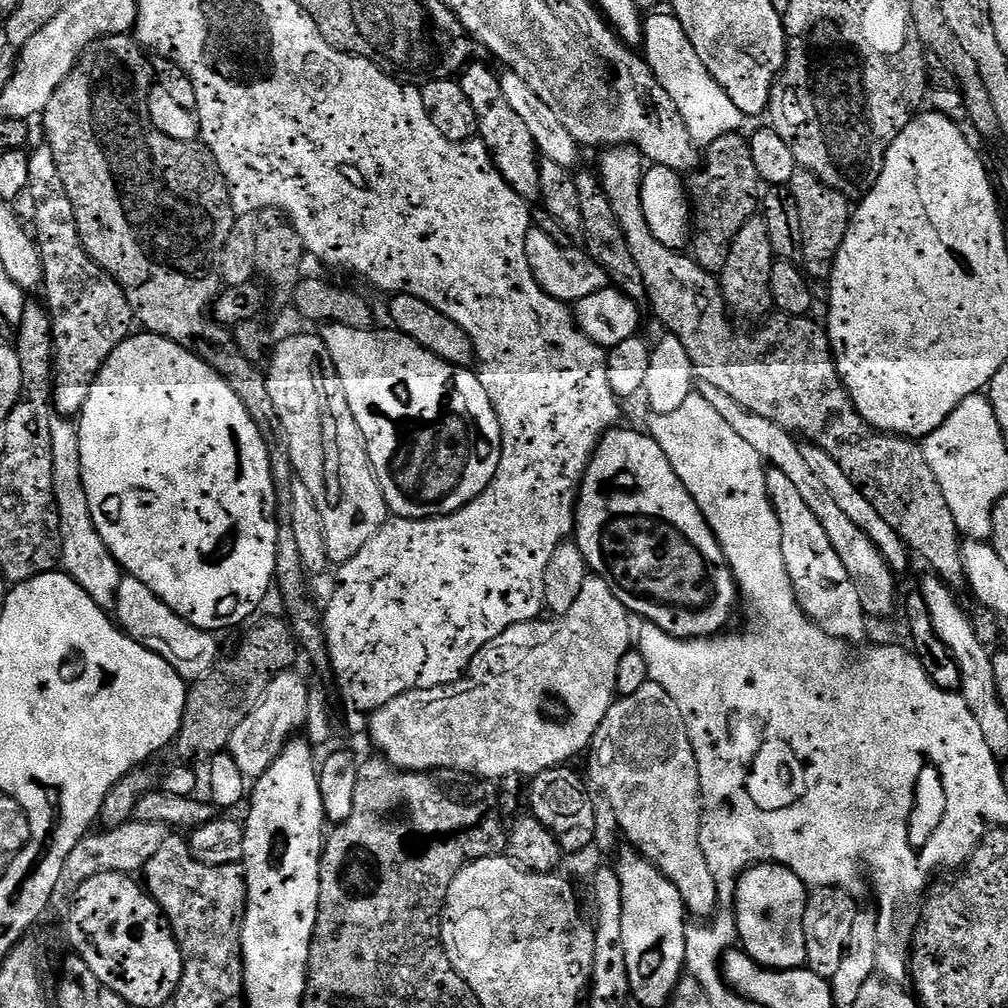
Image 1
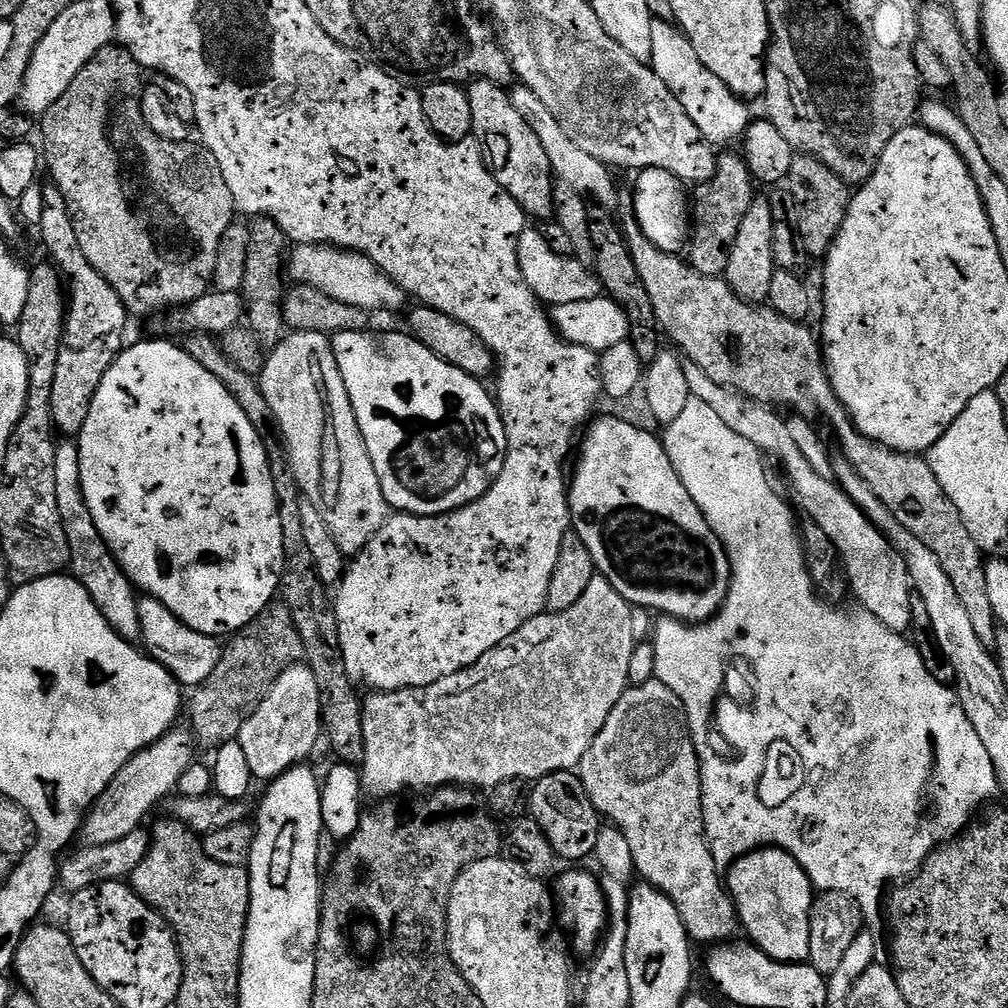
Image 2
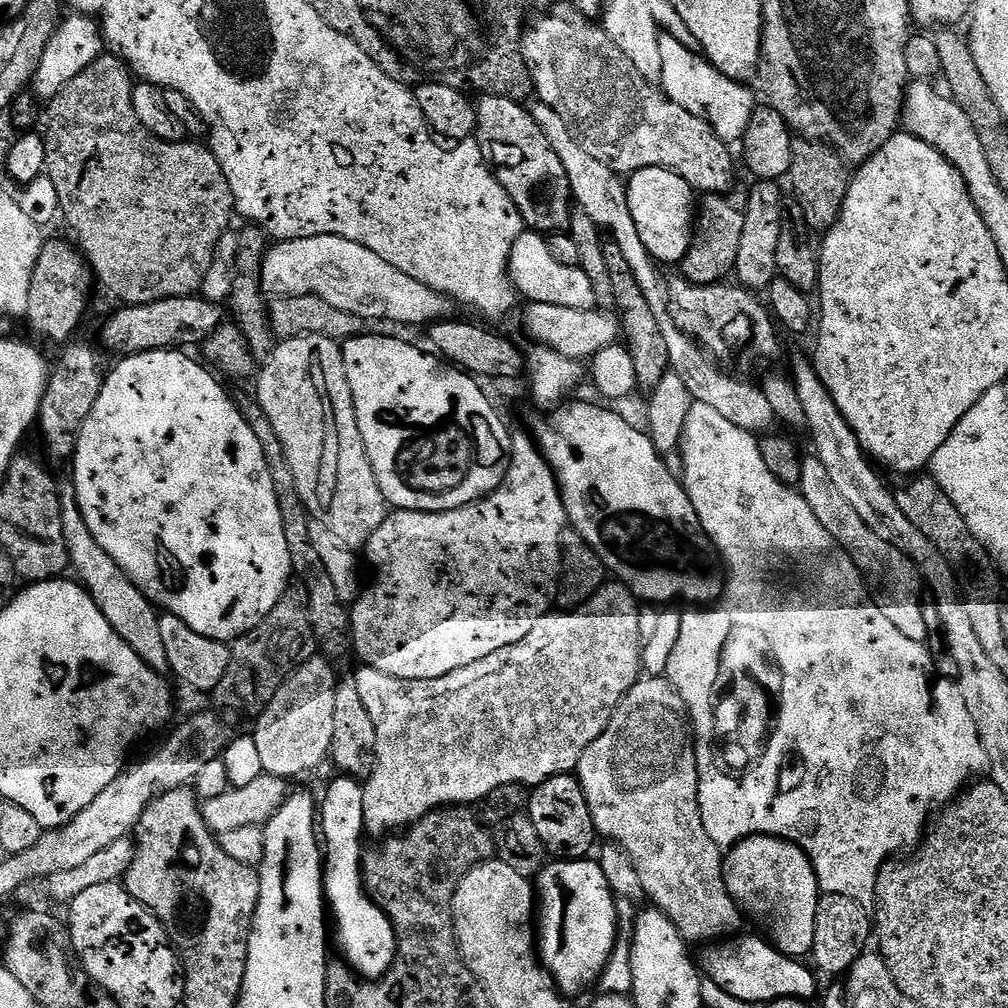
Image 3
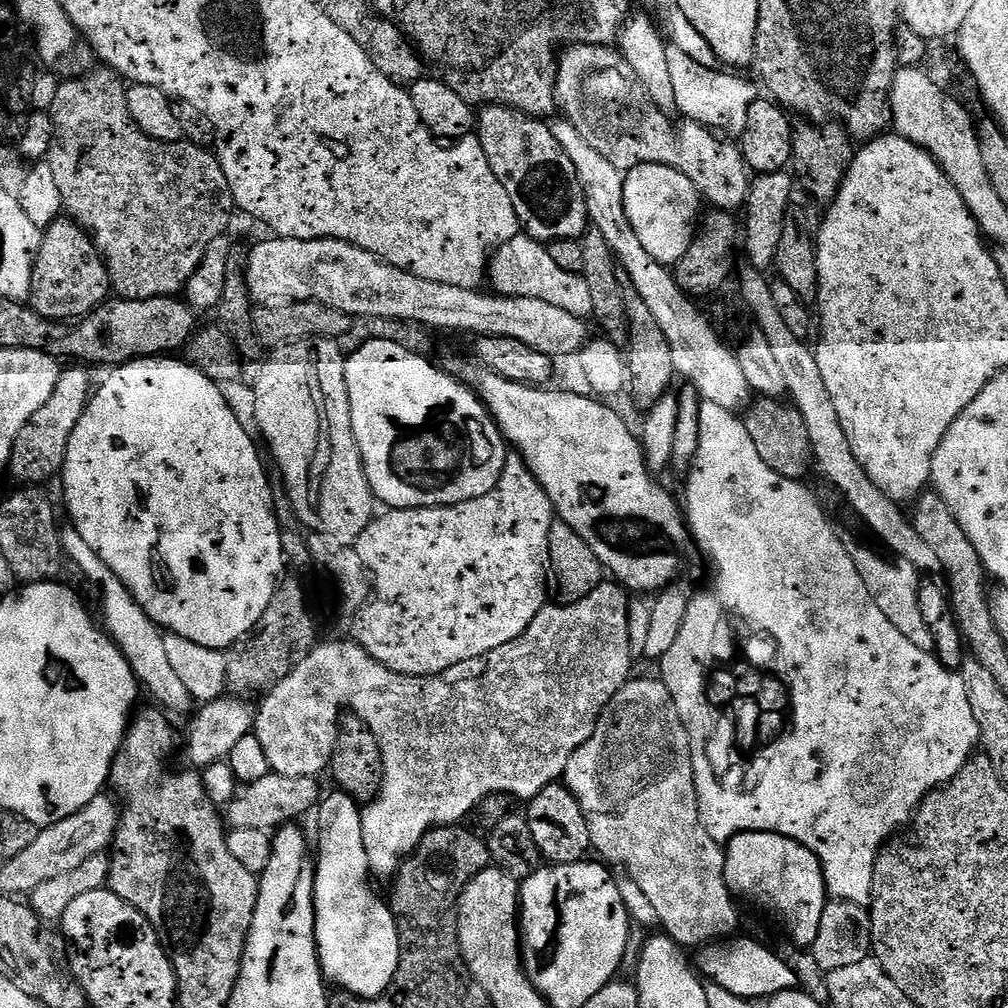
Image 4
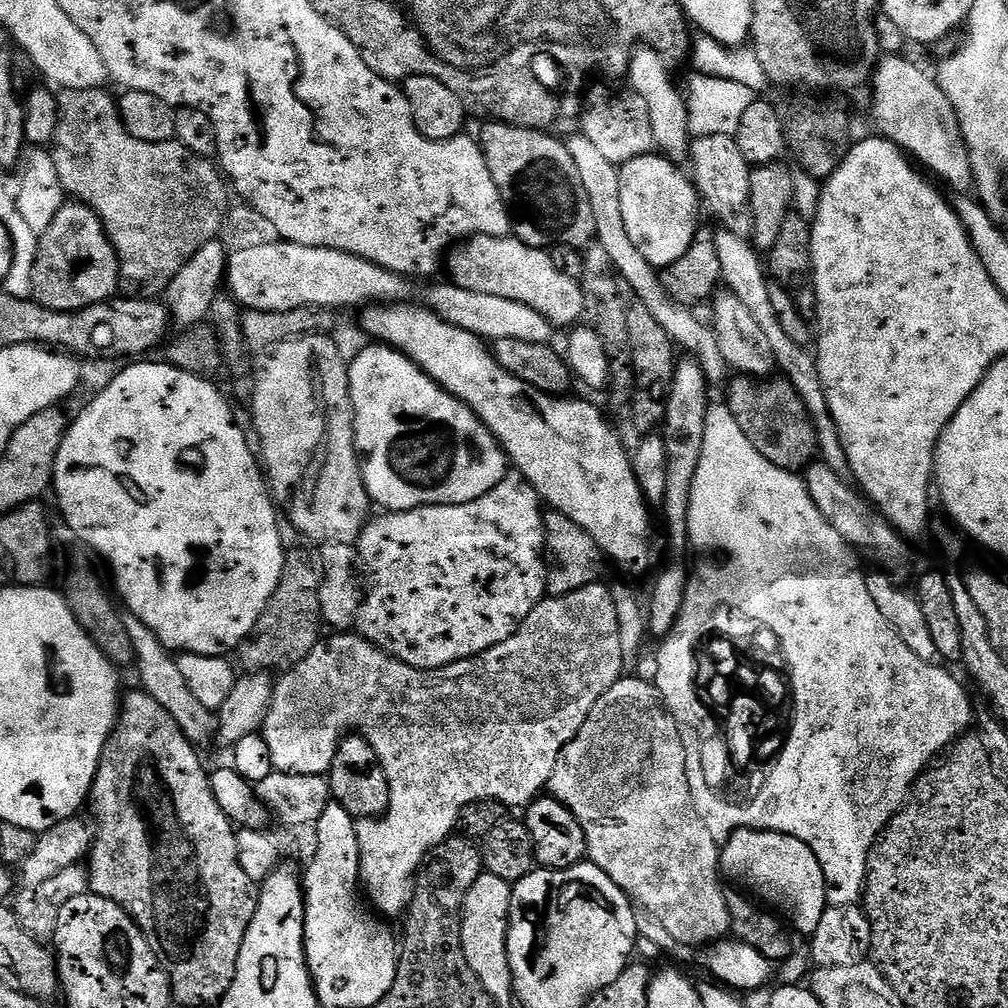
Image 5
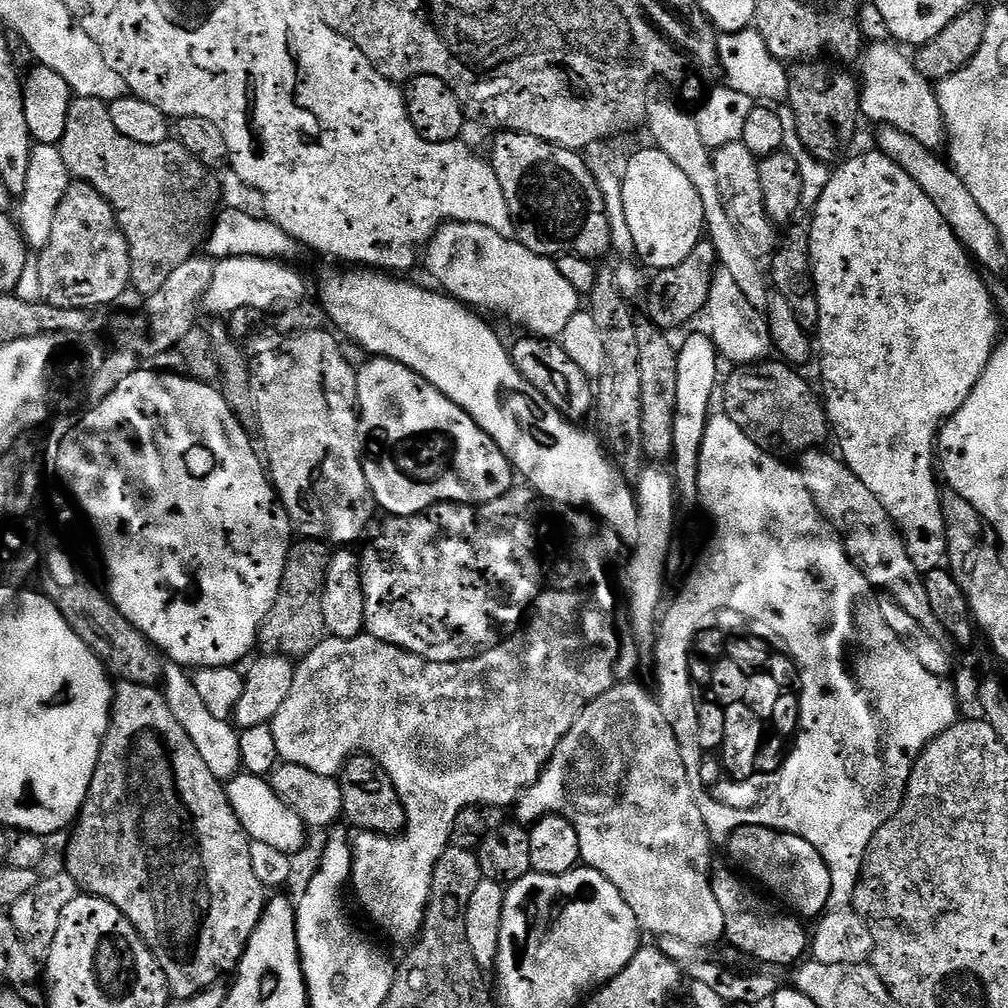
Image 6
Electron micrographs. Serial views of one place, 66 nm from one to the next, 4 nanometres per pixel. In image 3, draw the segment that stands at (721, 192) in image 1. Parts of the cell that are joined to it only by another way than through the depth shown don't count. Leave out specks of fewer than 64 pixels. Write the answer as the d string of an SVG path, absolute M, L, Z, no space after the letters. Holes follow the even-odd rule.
M708 194L699 201L694 212L694 231L692 244L688 248L683 260L678 265L679 275L691 284L718 284L733 275L738 258L738 242L742 242L742 226L744 225L744 210L741 201L731 200L728 194Z

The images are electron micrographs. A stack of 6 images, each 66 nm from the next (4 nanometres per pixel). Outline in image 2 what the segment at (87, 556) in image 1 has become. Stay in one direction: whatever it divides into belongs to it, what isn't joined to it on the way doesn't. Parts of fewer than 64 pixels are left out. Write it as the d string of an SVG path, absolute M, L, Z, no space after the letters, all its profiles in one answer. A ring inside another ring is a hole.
M60 442L56 445L54 458L54 490L58 493L58 514L66 530L66 542L70 546L70 572L87 590L94 606L106 618L106 622L124 640L136 642L142 636L142 621L138 592L119 562L113 558L106 546L82 494L82 476L80 474L80 449L75 443Z

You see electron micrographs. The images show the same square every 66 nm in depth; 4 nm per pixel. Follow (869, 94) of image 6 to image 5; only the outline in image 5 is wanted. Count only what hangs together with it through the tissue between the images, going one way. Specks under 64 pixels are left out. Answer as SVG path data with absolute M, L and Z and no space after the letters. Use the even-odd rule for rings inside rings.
M885 55L877 65L876 75L872 77L870 109L872 108L872 120L876 123L875 131L883 139L891 140L899 148L903 148L917 165L925 164L920 166L927 169L937 181L945 180L956 194L971 193L974 188L972 164L968 161L968 149L964 147L960 123L954 114L954 108L950 106L950 98L946 98L946 94L933 77L931 80L922 69L915 68L910 61L904 59L903 55Z

